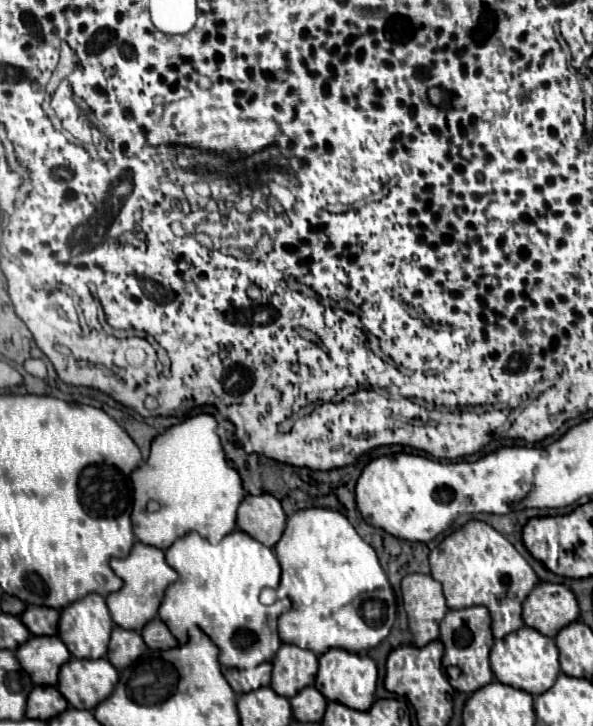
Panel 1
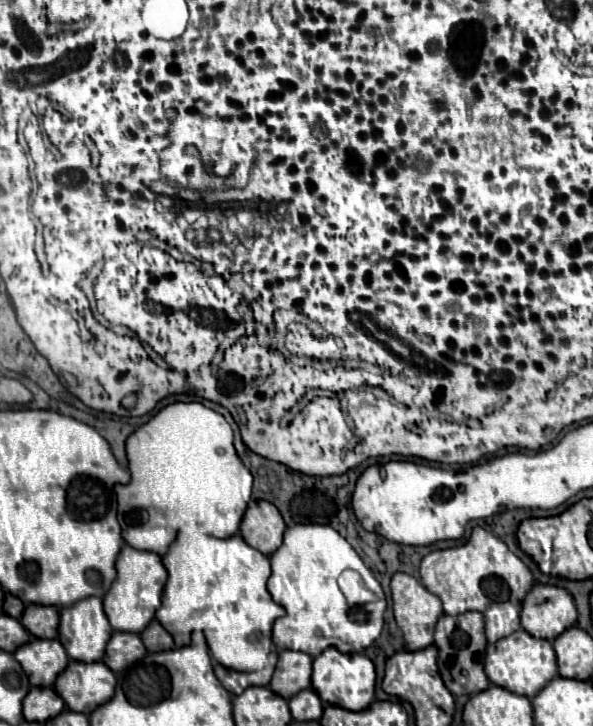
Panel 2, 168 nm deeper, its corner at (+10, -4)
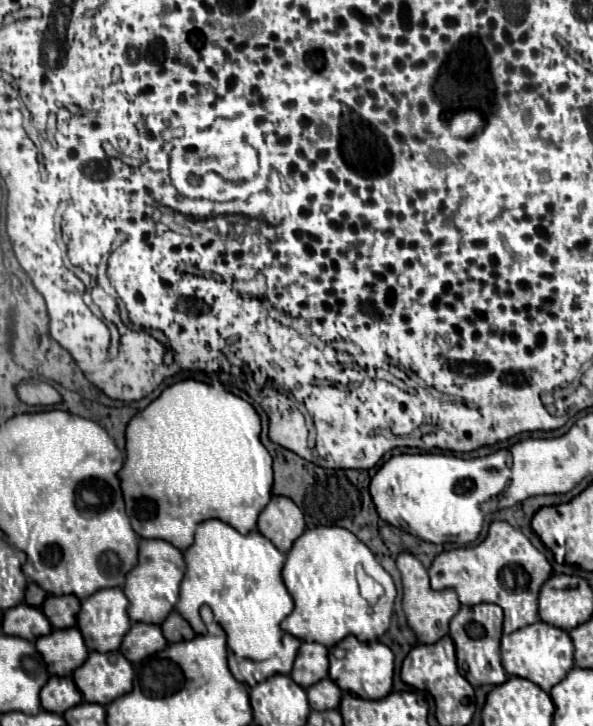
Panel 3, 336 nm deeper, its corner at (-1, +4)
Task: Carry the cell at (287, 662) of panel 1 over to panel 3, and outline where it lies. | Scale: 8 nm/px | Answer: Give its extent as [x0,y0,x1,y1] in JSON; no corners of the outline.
[290,643,328,689]

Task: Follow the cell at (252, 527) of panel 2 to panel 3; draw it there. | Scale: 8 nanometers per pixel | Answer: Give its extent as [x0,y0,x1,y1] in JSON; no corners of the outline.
[258,495,304,553]

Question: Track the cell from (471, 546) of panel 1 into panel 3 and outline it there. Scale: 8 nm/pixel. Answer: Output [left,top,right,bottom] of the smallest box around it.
[428,521,552,633]

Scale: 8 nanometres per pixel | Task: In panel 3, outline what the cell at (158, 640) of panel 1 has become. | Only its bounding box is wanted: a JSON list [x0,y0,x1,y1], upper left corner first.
[160,611,196,643]

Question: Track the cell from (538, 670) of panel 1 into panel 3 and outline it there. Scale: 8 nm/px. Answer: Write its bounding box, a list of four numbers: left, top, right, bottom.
[500,621,574,691]

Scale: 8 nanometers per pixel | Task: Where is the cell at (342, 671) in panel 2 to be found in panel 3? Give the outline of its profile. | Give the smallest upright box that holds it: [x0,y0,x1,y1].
[328,635,394,699]

